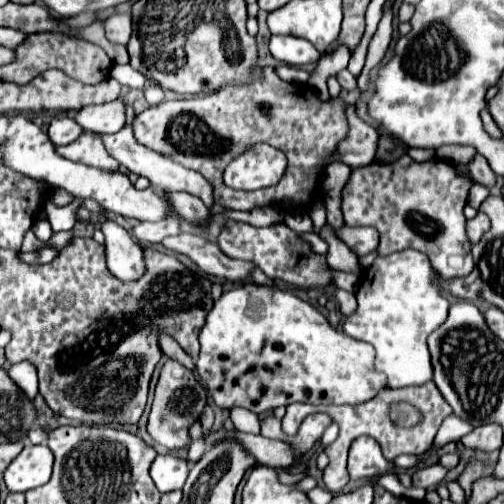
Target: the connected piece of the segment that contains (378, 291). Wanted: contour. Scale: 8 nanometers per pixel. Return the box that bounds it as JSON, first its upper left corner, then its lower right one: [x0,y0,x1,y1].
[344,249,448,387]

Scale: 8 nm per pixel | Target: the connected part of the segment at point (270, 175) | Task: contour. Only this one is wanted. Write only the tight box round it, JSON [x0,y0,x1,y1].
[224,143,286,191]

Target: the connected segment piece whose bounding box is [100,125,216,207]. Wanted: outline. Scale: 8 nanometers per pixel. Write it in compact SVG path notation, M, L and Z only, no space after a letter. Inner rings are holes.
M126 125L126 127L120 129L118 133L100 135L100 137L102 137L102 141L104 141L108 153L110 153L122 167L126 167L128 171L132 171L132 173L136 173L136 175L142 175L142 177L150 179L150 183L152 183L154 187L172 189L172 191L186 191L186 193L190 193L190 195L200 197L200 199L204 201L204 205L208 205L208 207L212 207L212 205L216 203L216 199L214 199L214 187L212 187L200 173L196 173L196 171L192 171L192 169L186 169L186 167L174 163L172 159L166 159L164 155L160 155L160 153L156 153L156 151L152 151L152 149L140 145L140 143L134 139L132 125Z

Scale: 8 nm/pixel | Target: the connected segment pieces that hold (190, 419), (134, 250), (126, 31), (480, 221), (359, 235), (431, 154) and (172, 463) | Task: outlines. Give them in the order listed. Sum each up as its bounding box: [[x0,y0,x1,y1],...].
[[148,361,208,451],[102,221,144,281],[104,13,132,45],[466,213,488,243],[334,225,378,257],[407,148,435,163],[150,455,188,493]]

